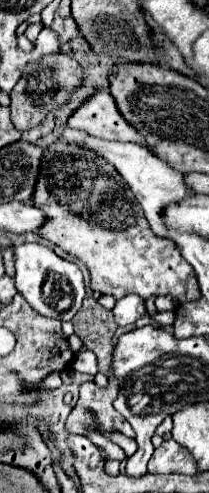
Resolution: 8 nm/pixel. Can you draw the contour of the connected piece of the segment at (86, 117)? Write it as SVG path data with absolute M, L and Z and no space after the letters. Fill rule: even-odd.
M97 87L95 93L73 111L67 125L85 129L87 133L107 141L135 141L145 145L143 137L131 125L127 125L125 119L121 119L115 101L111 101L111 95L105 87Z

